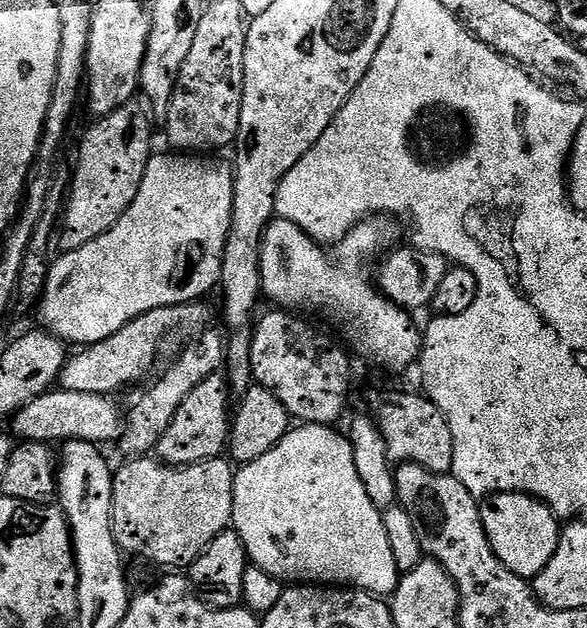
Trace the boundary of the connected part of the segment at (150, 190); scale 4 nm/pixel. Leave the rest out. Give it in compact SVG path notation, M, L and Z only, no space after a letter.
M168 152L169 154L154 153L147 164L147 172L143 176L143 184L139 184L139 196L135 196L135 200L131 204L131 208L127 208L127 212L123 212L123 216L114 224L107 232L103 232L103 236L99 236L95 240L91 240L91 244L83 244L83 248L78 250L64 251L50 265L49 279L45 285L45 291L42 292L39 299L39 311L41 310L40 325L56 338L61 339L66 344L78 342L78 347L84 348L90 346L93 342L99 340L107 340L107 336L111 336L115 332L122 330L131 320L135 320L139 316L143 316L147 312L151 312L155 308L163 308L164 306L184 306L186 302L195 302L204 299L204 294L209 294L221 281L221 265L223 264L223 252L227 244L227 236L231 228L231 220L233 219L233 176L234 167L229 166L225 162L208 162L205 156L182 156L177 152Z

